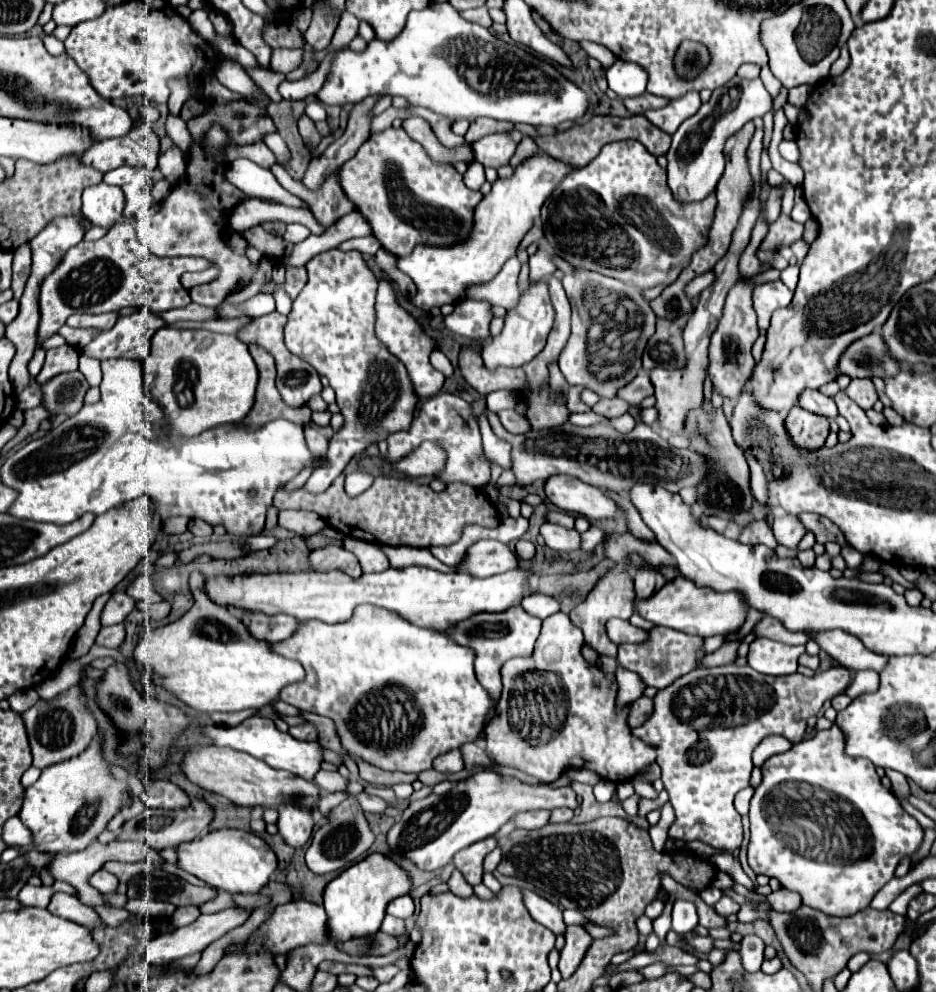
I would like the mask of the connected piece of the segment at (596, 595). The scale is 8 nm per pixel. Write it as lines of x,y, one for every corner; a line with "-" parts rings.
608,571
604,577
598,579
598,583
594,585
594,589
588,593
588,597
584,599
584,603
580,603
578,607
574,607
570,611
570,621
580,627
580,631
584,633
584,639
590,647
594,647
600,656
617,657
618,646
614,645
606,631
604,631
604,623
610,617
630,617
634,613
634,583
632,583
632,575
628,571

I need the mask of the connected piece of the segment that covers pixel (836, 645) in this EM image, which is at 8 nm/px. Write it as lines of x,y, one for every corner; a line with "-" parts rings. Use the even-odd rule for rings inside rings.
816,631
806,633
808,639
816,641
822,651
826,651
830,657
834,657
842,667
848,667
852,671
860,669
874,669
882,671
886,657
878,655
870,649
866,649
860,639
852,639
852,635
844,631

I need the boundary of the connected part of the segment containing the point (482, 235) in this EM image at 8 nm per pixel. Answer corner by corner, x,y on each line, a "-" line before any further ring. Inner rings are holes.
544,151
524,159
512,173
512,177
496,179
492,183
492,191
484,195
482,203
478,203
474,213
474,229
466,241
452,247
430,247
418,245
408,257
398,259
398,269
404,271
416,285
416,295
412,303
430,311
434,305
442,307
444,303
460,303
466,297
466,287
490,281
510,259
516,255
516,249
534,221
540,217
540,209
544,201
552,195
552,191
560,185
560,181
572,171
564,161
550,157

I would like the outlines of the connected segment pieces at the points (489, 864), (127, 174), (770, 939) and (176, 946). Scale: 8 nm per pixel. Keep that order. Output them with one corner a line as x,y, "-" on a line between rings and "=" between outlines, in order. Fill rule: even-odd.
494,849
490,851
486,857
484,857
484,873
492,873
496,869
496,865
500,863
502,859
502,851
500,849
=
124,165
124,167
118,167
118,169
114,169
114,171
108,171
106,175
104,175
104,181
106,183
110,183
110,185
126,185
130,179
132,179
132,167
128,167
128,165
=
756,920
749,923
729,923
727,922
727,929
730,932
739,932
743,936
753,934
758,936
763,940
765,945
773,946
780,956
783,962
783,965
787,967
787,963
790,963
788,958
786,957
785,953
782,950
780,942
776,939
776,935
774,930
770,926
770,924
764,920
=
230,907
230,909
224,909
224,911
218,911
218,913
212,913
212,915
200,915
194,923
186,925
186,927
180,927
176,929
174,933
168,933
168,935
160,935
156,937
148,949
146,949
146,959
148,963
154,963
154,965
162,965
162,963
168,963
168,961
176,961
184,955
192,955
192,953
198,953
198,951
204,951
212,941
220,939
224,933
228,933
230,929
234,927
240,927
248,915
252,913
252,907

